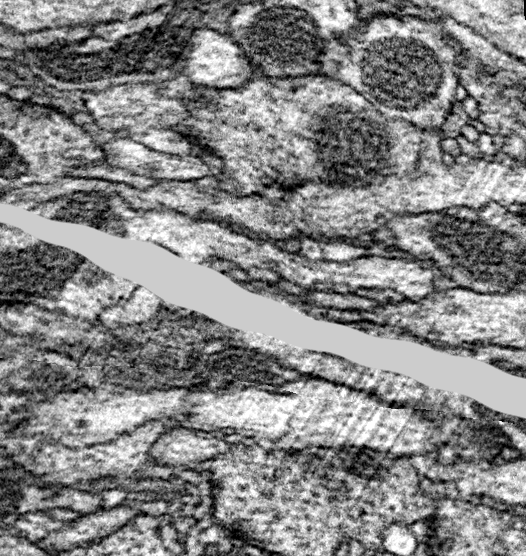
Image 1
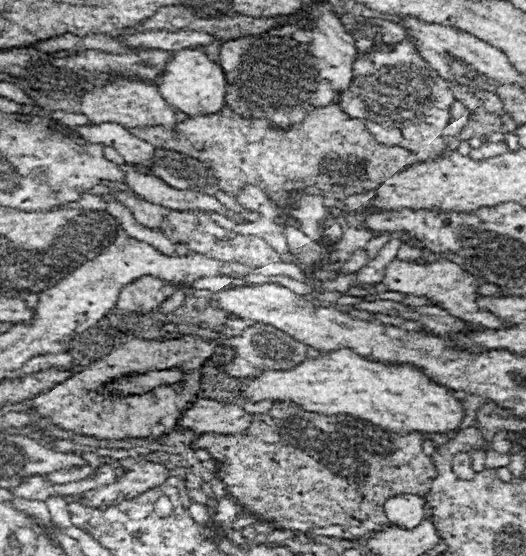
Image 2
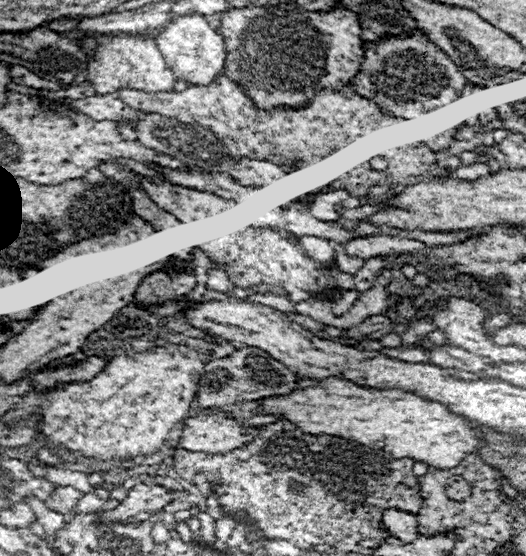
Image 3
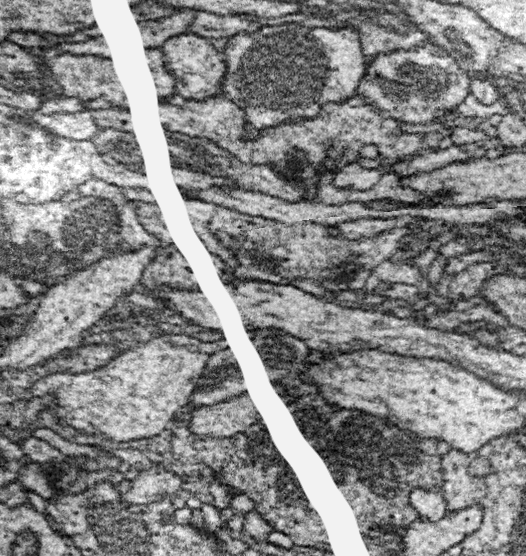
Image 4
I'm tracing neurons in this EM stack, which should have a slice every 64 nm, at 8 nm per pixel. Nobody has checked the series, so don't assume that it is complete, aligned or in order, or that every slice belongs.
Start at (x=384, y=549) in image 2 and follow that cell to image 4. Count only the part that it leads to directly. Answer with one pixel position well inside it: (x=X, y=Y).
(x=424, y=541)

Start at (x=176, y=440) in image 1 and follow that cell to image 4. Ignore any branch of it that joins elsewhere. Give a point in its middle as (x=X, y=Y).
(x=228, y=420)

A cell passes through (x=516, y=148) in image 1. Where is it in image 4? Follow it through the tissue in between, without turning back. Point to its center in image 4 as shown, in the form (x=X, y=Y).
(x=511, y=131)

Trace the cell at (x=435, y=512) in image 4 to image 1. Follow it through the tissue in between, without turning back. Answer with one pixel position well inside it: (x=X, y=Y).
(x=398, y=540)

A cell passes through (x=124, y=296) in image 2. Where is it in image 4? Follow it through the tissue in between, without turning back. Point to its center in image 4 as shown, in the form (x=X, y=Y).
(x=172, y=268)

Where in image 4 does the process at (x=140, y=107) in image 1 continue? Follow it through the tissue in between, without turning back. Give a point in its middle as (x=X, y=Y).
(x=85, y=77)

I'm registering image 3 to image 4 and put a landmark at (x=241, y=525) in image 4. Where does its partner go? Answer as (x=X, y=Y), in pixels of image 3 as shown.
(x=241, y=533)

